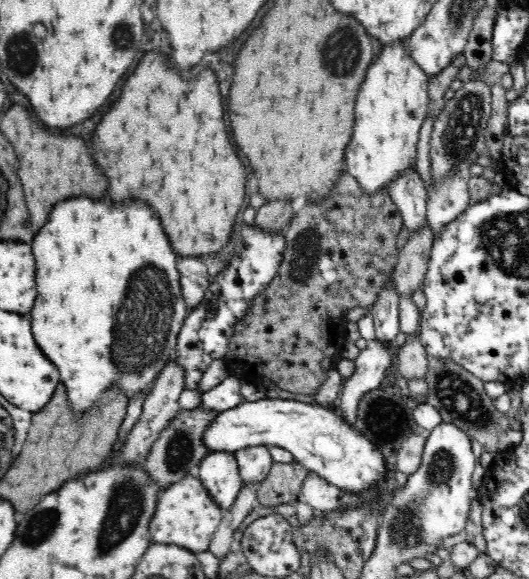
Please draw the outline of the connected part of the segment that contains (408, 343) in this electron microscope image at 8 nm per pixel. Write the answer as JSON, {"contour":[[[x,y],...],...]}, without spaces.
{"contour":[[[418,332],[406,336],[398,352],[398,371],[406,380],[422,380],[428,373],[429,354],[419,341]]]}

